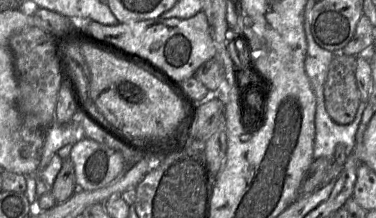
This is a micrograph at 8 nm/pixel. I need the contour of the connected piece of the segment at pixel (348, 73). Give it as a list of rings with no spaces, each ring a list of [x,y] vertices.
[[[334,53],[324,83],[326,111],[339,125],[350,124],[360,104],[360,93],[355,77],[356,67],[357,56]]]

